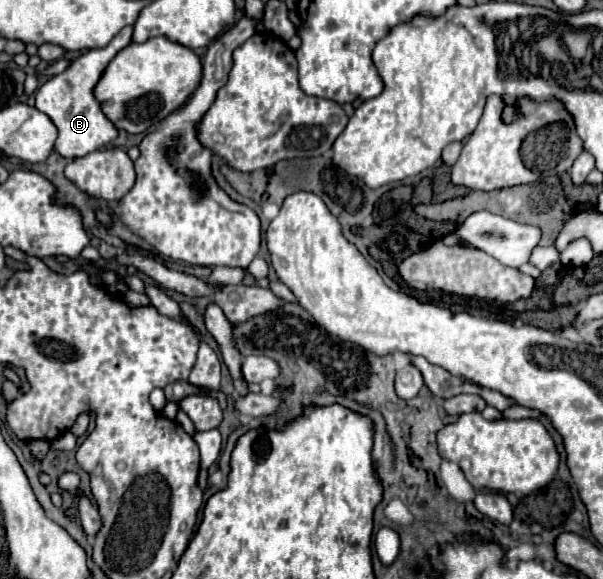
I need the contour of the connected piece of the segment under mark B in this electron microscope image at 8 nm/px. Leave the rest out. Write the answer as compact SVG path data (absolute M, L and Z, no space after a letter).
M124 26L112 38L112 42L108 46L98 48L98 50L88 50L86 54L78 56L62 74L52 76L46 84L42 84L36 90L36 108L40 112L44 112L58 128L58 140L54 144L54 150L62 158L66 158L66 160L82 158L82 156L106 146L108 142L112 142L118 136L118 130L114 130L114 126L110 126L110 122L106 122L106 116L102 114L92 90L94 90L98 78L102 76L102 70L108 66L108 62L124 46L130 44L130 34L132 34L132 26Z

